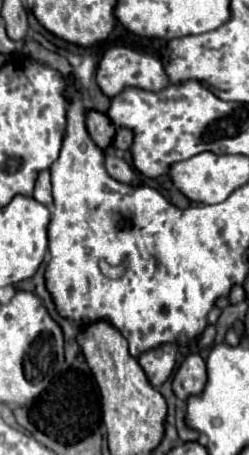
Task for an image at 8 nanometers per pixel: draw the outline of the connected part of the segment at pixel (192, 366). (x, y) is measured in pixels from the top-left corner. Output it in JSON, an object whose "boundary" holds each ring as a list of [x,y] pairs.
{"boundary":[[[191,353],[185,357],[185,361],[179,365],[173,377],[173,391],[179,399],[185,401],[189,395],[201,393],[205,381],[207,381],[205,361],[199,353]]]}

